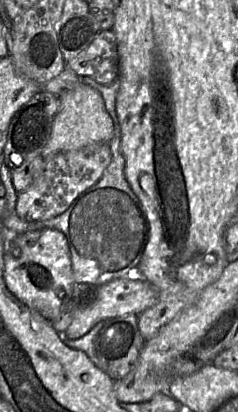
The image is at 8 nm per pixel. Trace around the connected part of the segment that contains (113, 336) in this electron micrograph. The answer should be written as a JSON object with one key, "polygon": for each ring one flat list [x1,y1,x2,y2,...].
{"polygon":[[127,314,103,320,97,323,84,336,75,339,66,339,64,342,71,348,83,351,114,381,120,381,134,371,146,343,139,331,138,315,136,314]]}

